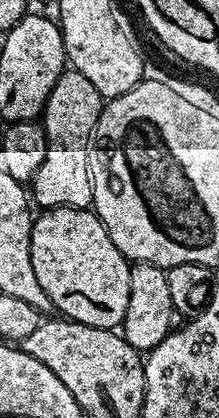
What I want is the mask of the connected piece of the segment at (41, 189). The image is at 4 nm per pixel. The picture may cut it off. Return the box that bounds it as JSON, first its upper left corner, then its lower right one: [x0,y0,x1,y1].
[30,71,106,209]

